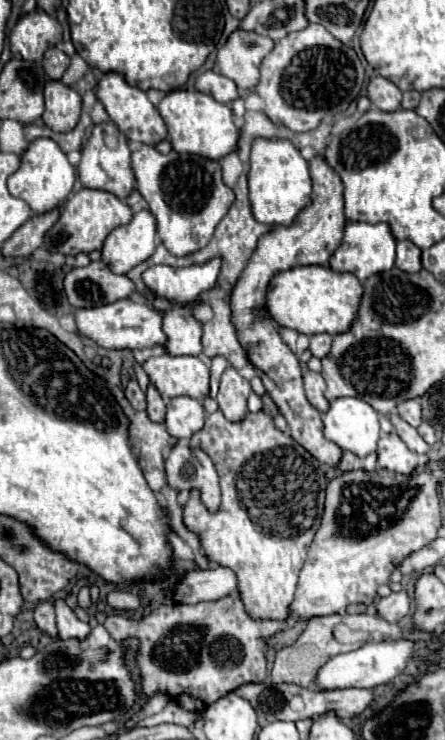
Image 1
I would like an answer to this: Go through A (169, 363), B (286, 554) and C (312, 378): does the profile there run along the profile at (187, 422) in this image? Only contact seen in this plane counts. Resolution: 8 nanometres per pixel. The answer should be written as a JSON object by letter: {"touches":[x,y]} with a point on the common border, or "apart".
{"A":{"touches":[187,396]},"B":{"touches":[200,429]},"C":"apart"}

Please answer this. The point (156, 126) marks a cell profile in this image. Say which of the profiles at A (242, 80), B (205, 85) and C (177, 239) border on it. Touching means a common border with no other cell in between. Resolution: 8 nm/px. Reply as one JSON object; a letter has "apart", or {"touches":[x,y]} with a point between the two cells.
{"A":"apart","B":"apart","C":{"touches":[149,145]}}

